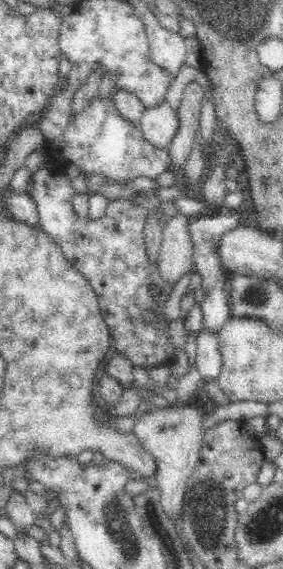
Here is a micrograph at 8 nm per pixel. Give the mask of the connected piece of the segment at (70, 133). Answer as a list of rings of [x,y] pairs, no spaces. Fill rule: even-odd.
[[[98,93],[80,113],[71,113],[63,136],[45,141],[45,148],[56,172],[65,173],[73,165],[77,171],[83,172],[86,179],[92,174],[99,174],[105,182],[119,183],[129,189],[137,177],[157,179],[161,174],[173,170],[169,149],[155,148],[151,141],[145,139],[138,123],[119,115],[115,108],[115,97],[101,97]]]

